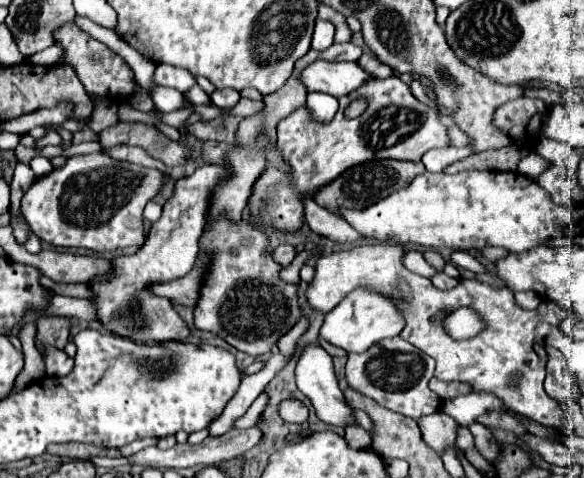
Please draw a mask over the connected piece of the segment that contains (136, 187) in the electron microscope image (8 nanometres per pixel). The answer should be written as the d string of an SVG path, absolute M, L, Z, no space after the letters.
M105 153L75 155L69 157L63 167L57 167L51 173L35 179L35 183L21 199L21 213L27 219L31 231L53 247L81 247L95 253L125 249L133 245L141 247L141 243L145 243L143 209L149 201L153 201L155 195L163 191L165 179L167 175L159 169L147 169L129 161L117 161Z

